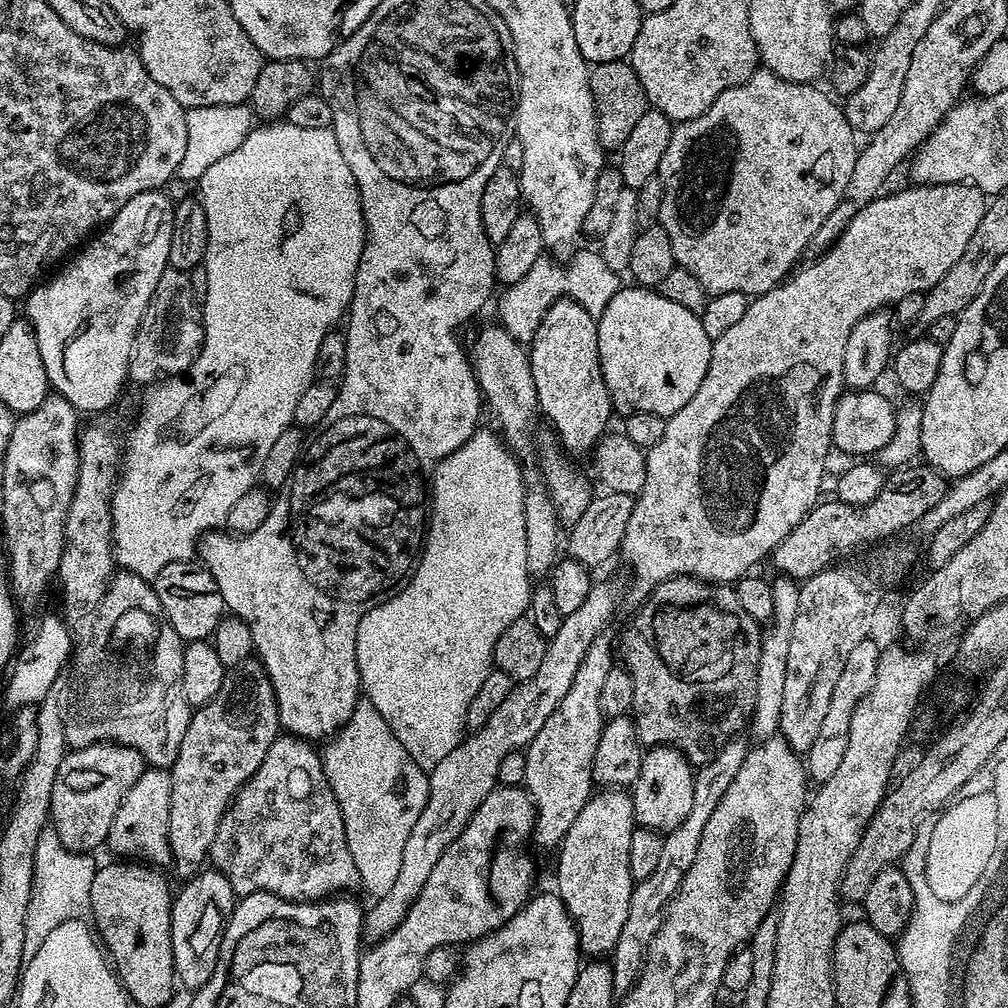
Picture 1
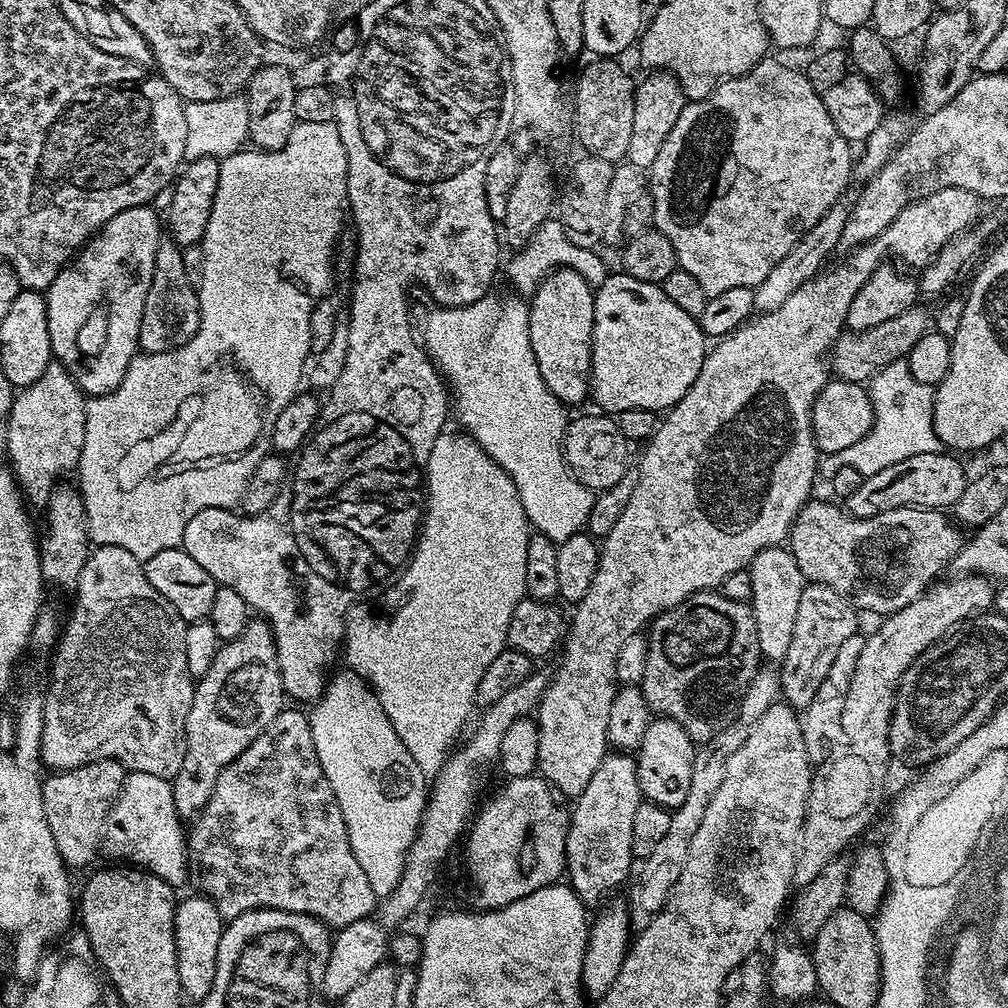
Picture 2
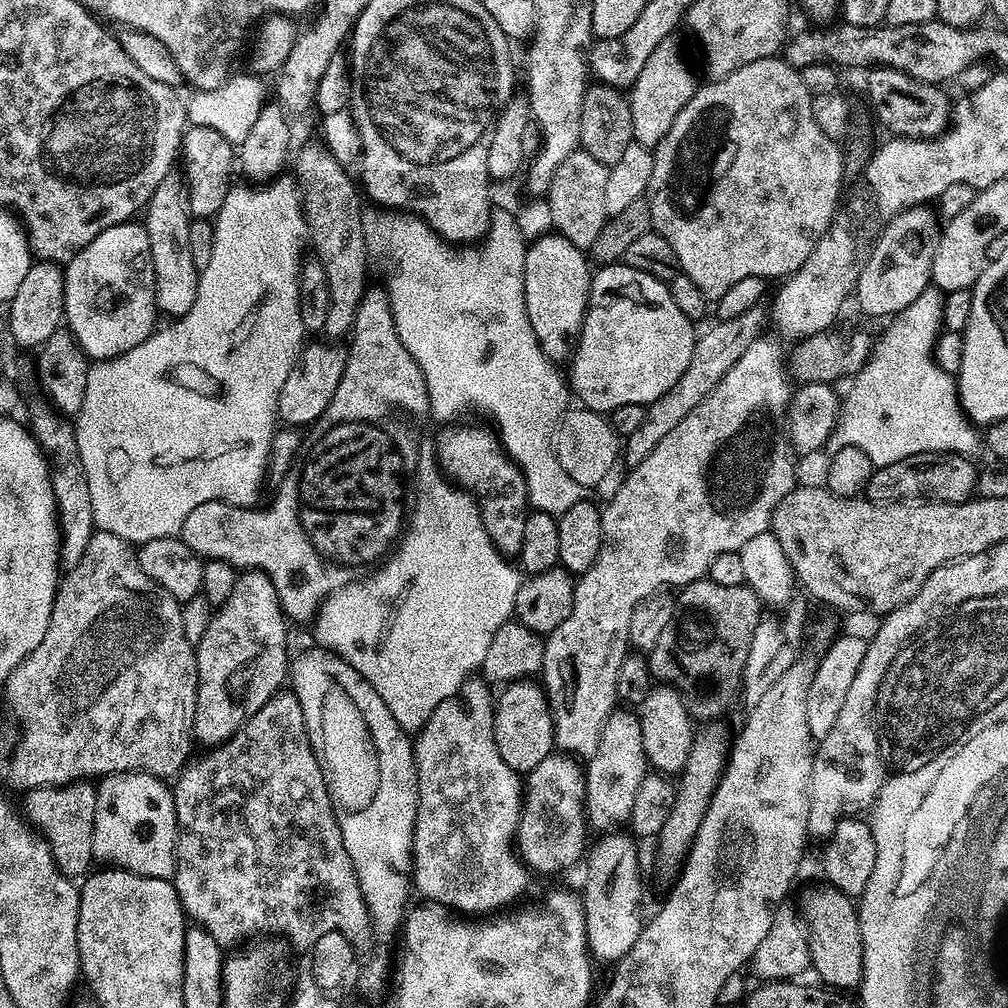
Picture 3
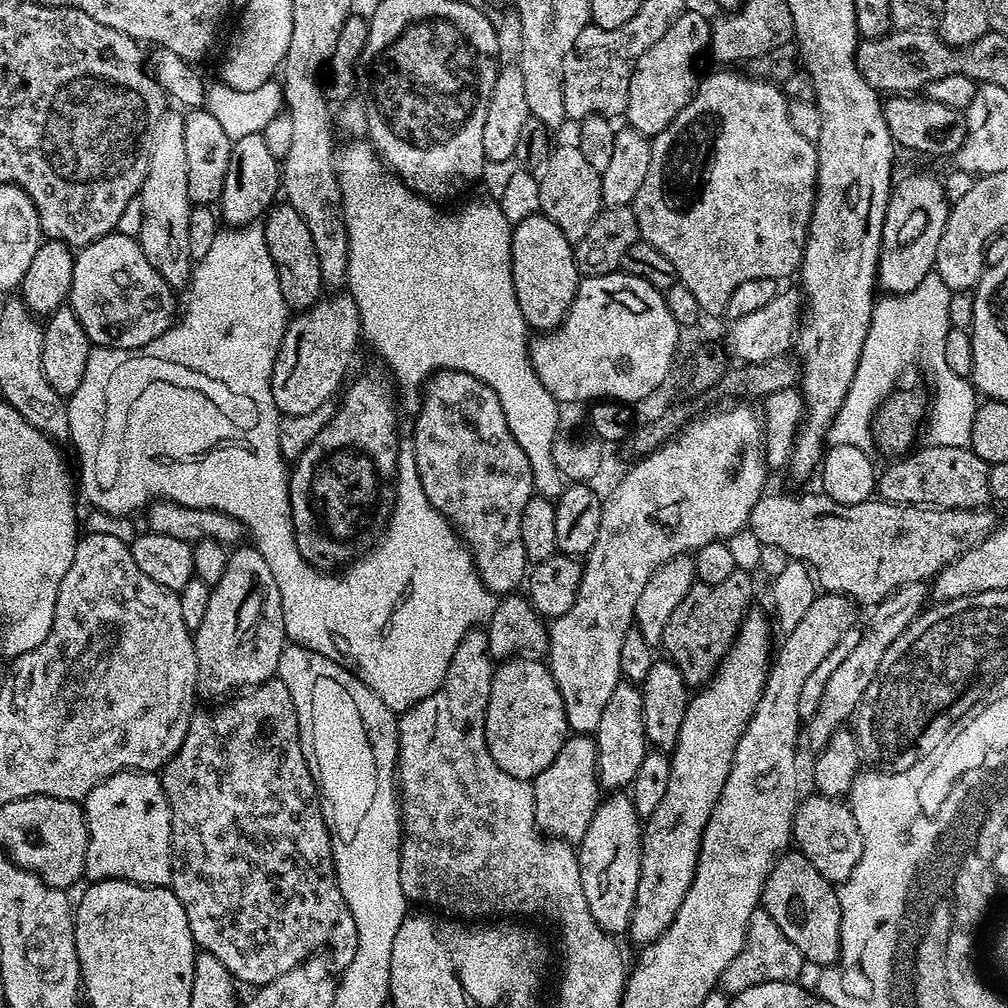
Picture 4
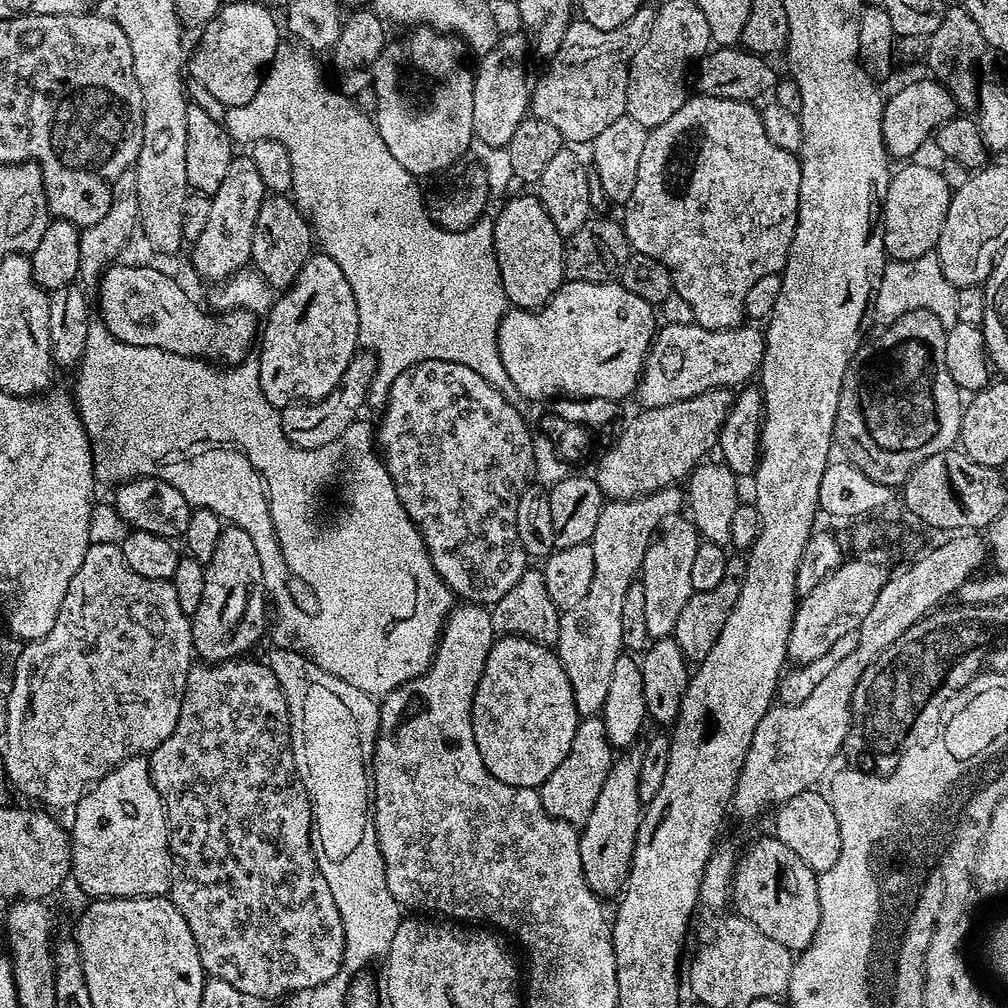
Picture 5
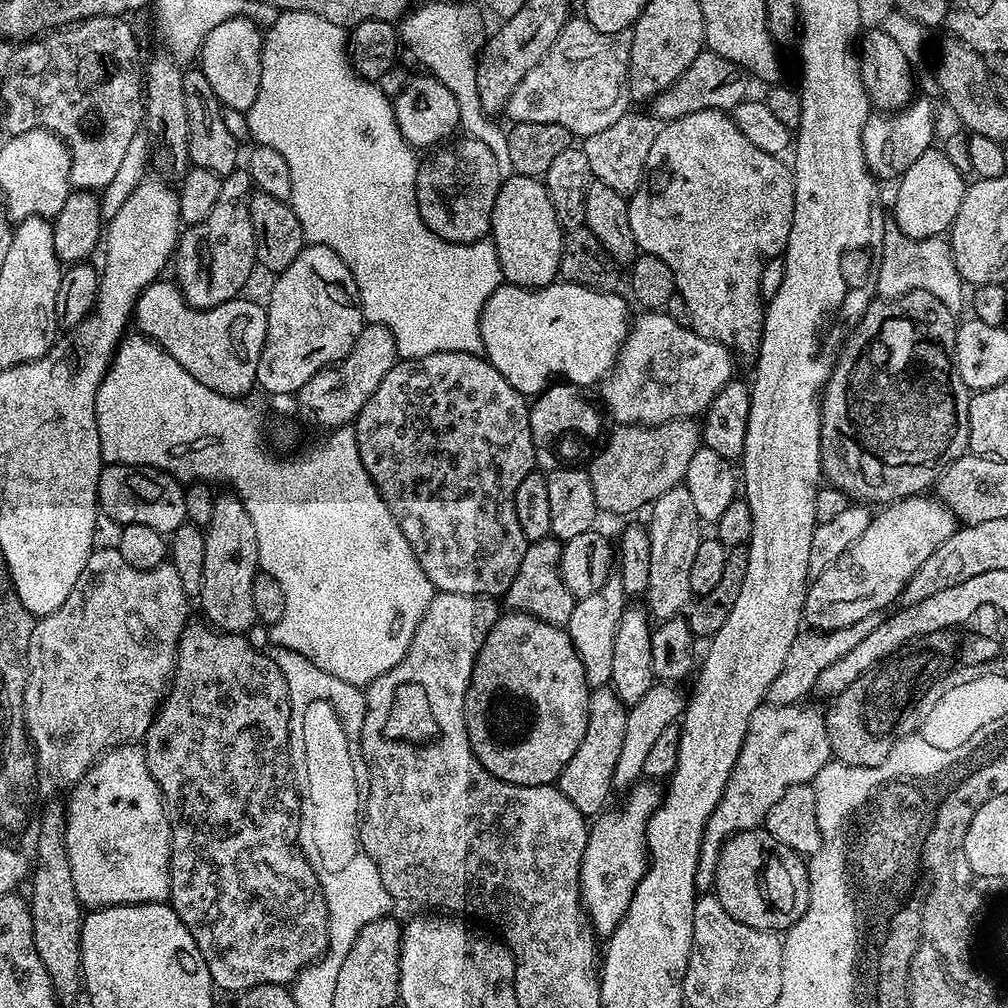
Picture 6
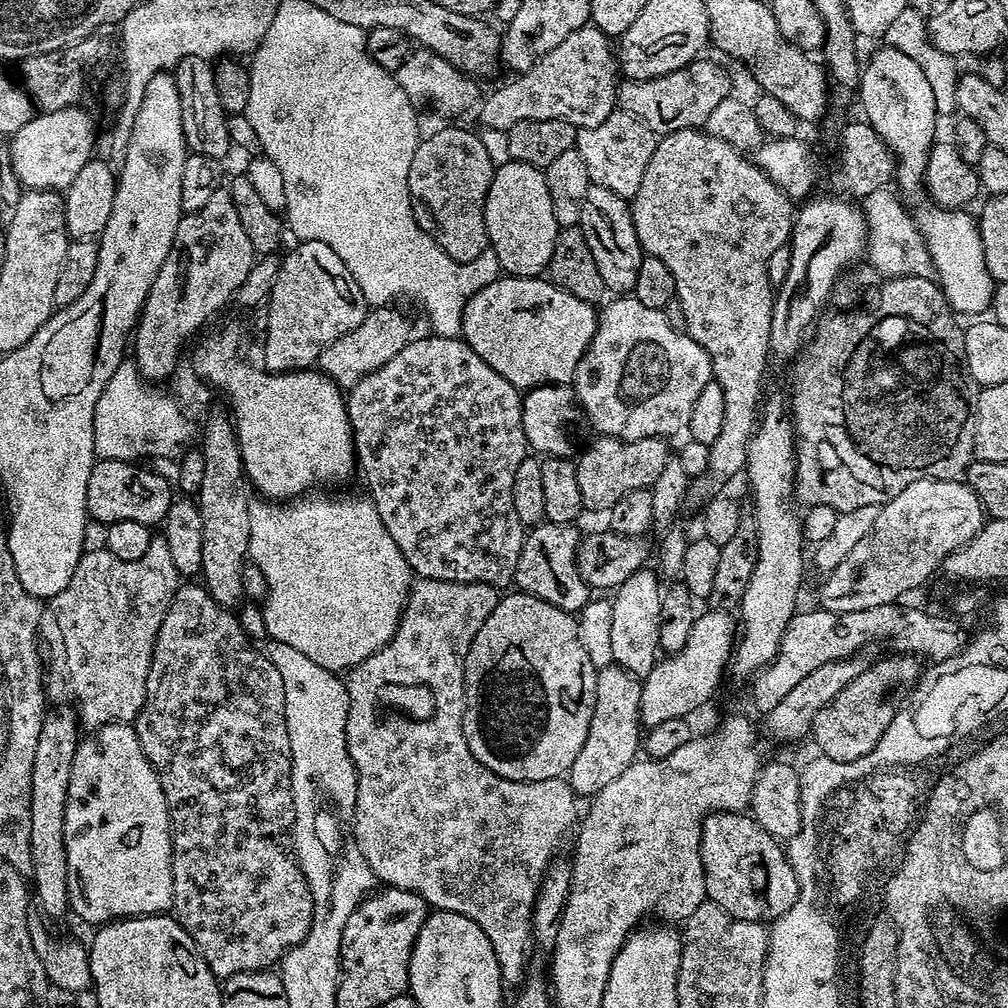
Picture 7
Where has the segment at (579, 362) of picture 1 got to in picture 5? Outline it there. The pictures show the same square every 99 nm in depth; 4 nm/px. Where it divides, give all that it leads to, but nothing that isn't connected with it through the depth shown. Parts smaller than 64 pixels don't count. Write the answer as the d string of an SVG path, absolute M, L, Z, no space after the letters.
M539 195L516 196L507 200L503 201L504 209L494 216L492 226L504 295L509 305L539 310L566 282L565 237L561 236L554 222L550 222L550 214L546 214Z

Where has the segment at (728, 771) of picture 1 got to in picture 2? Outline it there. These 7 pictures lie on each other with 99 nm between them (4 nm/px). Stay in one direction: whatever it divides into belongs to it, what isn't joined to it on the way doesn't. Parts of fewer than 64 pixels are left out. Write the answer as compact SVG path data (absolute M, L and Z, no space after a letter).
M761 666L742 698L732 725L723 728L714 739L707 741L705 748L708 749L705 752L704 749L697 751L694 758L694 775L690 777L690 794L686 794L686 802L682 802L682 806L678 806L672 812L670 827L662 837L662 842L658 842L658 846L654 846L643 857L645 860L640 868L640 877L636 881L635 879L631 881L633 884L628 892L626 907L628 922L633 933L639 934L642 930L646 930L646 926L650 926L650 922L662 910L674 882L678 882L678 874L682 874L682 866L686 866L686 854L690 850L690 842L694 842L694 834L698 826L702 826L702 818L710 807L710 798L718 794L718 786L722 786L722 778L726 778L726 761L730 758L730 754L734 754L734 750L742 746L742 742L746 742L746 738L750 738L750 730L754 730L758 718L762 718L762 714L766 714L766 710L770 710L770 706L777 703L780 695L779 671L772 666Z

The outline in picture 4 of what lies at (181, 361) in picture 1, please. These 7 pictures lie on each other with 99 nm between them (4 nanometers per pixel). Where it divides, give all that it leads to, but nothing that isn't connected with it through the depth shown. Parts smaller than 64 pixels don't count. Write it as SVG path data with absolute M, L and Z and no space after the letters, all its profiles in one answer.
M169 111L160 125L156 127L156 135L150 150L150 166L140 187L138 208L140 204L140 232L138 239L140 249L146 254L150 266L162 274L162 278L174 290L180 290L191 281L194 261L190 254L190 214L194 207L188 199L188 179L186 178L186 142L184 141L184 116Z

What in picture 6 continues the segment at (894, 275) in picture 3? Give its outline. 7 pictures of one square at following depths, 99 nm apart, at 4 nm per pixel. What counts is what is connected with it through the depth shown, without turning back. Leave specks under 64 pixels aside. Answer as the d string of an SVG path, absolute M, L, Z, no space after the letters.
M933 146L899 177L896 186L896 205L890 208L891 215L892 212L896 215L895 227L910 238L925 240L931 236L944 236L951 229L958 206L962 206L966 176L956 169L943 150Z

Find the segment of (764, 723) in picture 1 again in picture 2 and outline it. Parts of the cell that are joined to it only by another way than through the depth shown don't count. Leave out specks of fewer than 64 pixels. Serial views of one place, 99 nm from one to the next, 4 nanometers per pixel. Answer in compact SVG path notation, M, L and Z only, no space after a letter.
M781 545L760 551L753 558L748 571L751 574L750 603L758 626L760 653L767 661L783 661L790 648L791 635L794 634L795 615L798 614L799 599L806 583L804 575L791 551Z

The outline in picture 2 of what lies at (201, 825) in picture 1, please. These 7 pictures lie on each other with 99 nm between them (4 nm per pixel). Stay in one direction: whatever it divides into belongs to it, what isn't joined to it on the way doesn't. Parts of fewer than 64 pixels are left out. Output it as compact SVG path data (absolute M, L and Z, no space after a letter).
M249 619L240 637L221 643L210 670L195 681L194 687L196 693L184 727L182 770L171 781L174 806L182 818L195 817L204 809L222 769L239 758L286 707L276 643L268 621Z

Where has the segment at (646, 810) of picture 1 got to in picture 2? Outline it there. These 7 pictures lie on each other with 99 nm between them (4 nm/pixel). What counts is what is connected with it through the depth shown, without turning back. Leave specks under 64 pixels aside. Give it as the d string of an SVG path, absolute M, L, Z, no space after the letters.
M668 716L653 719L646 726L646 734L642 734L640 747L634 753L641 797L647 803L669 810L682 806L682 802L686 802L686 794L690 794L690 777L694 775L697 751L697 741L690 738L690 734L681 724Z

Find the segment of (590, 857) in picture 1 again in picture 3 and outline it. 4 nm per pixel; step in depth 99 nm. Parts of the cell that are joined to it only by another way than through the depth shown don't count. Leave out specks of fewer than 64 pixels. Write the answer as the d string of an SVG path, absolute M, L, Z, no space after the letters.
M616 710L608 717L606 726L602 726L602 734L598 738L598 750L587 757L584 774L584 814L588 817L588 827L596 834L611 834L621 826L628 824L630 810L634 810L634 797L638 794L638 786L644 776L649 775L646 750L642 746L642 726L639 715L632 716L628 710Z

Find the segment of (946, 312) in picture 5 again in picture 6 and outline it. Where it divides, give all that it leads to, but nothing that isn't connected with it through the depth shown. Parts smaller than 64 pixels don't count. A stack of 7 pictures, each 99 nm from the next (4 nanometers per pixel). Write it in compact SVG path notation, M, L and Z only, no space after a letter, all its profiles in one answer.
M888 226L884 229L882 258L876 279L876 291L884 300L897 300L899 296L914 290L926 290L934 294L954 314L966 304L965 281L961 280L952 257L952 245L944 236L931 236L925 240L915 240L902 234L899 228Z

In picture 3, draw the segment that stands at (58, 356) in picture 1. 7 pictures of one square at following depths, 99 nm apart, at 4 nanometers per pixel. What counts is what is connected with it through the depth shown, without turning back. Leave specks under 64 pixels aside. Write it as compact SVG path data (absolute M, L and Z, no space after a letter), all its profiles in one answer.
M129 222L110 226L94 238L73 260L67 261L64 273L64 319L77 347L92 362L113 360L125 356L134 346L151 336L157 327L156 293L152 291L152 277L148 262L148 235L143 223Z

